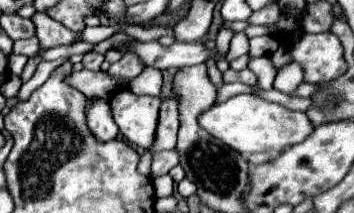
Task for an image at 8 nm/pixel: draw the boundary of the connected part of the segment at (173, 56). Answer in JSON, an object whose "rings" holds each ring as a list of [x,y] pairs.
{"rings":[[[126,41],[124,45],[114,45],[112,49],[118,49],[122,53],[130,51],[140,57],[144,65],[156,67],[156,69],[168,69],[168,67],[184,67],[184,65],[198,65],[204,63],[206,59],[214,59],[216,51],[204,49],[200,41],[194,43],[174,43],[170,47],[162,47],[158,41],[150,43],[140,43],[140,41]]]}

